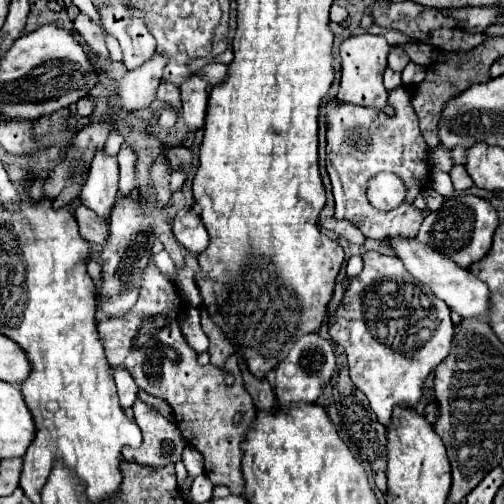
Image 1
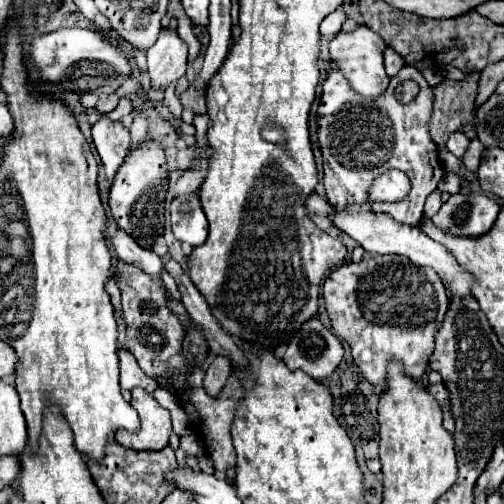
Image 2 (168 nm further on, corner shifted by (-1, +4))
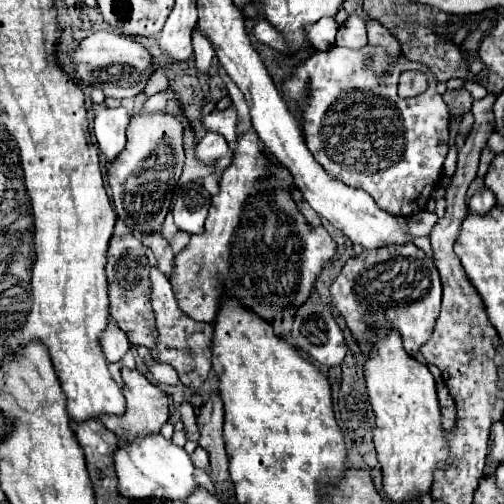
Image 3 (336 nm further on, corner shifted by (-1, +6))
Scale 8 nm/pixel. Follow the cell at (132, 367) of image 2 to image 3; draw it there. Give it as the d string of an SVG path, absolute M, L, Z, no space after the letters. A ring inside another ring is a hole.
M109 320L109 326L107 326L105 334L101 336L101 346L103 346L107 362L117 364L117 362L121 362L121 358L125 356L125 352L129 350L131 344L129 344L125 332L113 320Z

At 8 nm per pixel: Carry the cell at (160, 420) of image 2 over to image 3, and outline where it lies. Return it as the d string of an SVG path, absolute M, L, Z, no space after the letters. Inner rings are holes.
M123 368L121 370L121 376L123 376L123 382L125 382L123 396L127 400L127 410L125 410L123 416L101 416L101 422L113 434L117 434L119 440L125 440L125 442L133 442L139 436L147 436L147 434L159 434L161 432L161 426L169 420L169 400L165 396L165 392L159 386L151 384L137 370Z

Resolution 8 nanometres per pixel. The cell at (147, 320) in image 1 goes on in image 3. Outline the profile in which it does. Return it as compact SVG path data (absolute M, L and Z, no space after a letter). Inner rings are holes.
M133 234L113 236L109 242L109 260L107 260L107 278L109 278L109 312L111 318L125 330L127 338L135 346L147 346L149 350L155 348L157 338L157 326L155 326L155 314L149 300L149 264L139 238ZM141 254L141 256L135 256Z

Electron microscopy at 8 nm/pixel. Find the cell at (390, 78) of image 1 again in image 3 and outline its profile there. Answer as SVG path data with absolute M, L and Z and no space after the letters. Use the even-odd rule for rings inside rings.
M369 20L367 22L367 34L369 34L369 46L381 46L387 52L387 58L391 62L397 62L401 56L401 46L397 42L397 38L379 22Z

